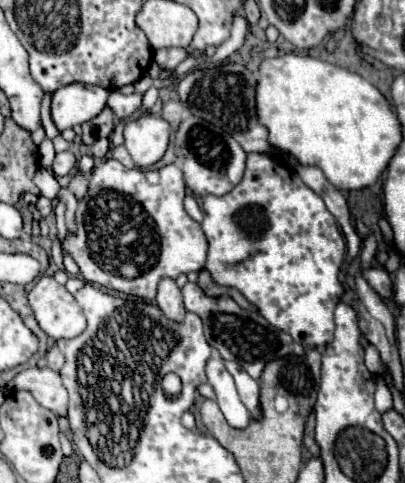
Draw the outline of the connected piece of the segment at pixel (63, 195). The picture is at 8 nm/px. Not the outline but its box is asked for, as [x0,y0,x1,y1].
[58,188,78,230]

